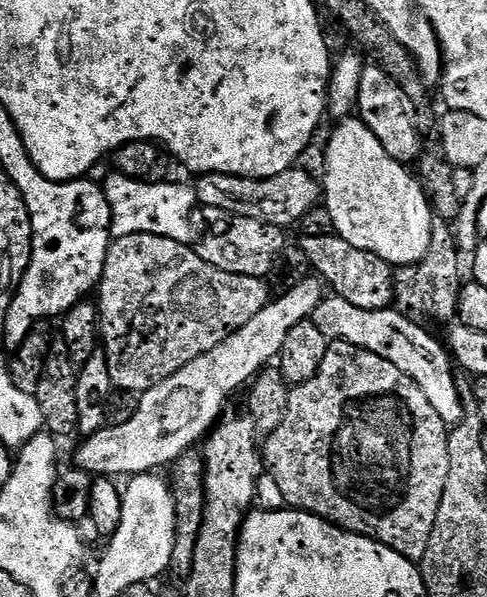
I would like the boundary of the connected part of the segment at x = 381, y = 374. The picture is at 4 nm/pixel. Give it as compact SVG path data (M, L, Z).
M330 342L327 348L327 356L323 356L323 364L319 364L319 372L311 380L294 385L289 392L289 403L287 404L287 416L283 416L283 424L279 424L279 428L275 428L273 434L268 435L263 442L263 466L271 476L275 476L275 481L279 483L279 489L283 492L283 500L286 507L303 510L306 514L314 514L329 522L333 526L339 527L352 534L359 536L367 536L374 538L379 544L383 544L387 548L391 548L395 552L399 552L399 556L409 558L415 563L420 563L423 552L427 552L427 540L431 540L431 528L435 528L435 515L439 513L439 500L443 500L443 488L447 488L447 472L451 468L451 460L447 456L447 444L449 443L449 430L445 425L445 421L439 416L439 412L435 412L435 408L431 408L431 400L427 400L427 396L423 393L423 388L419 388L419 384L415 384L415 380L411 380L411 376L407 376L403 372L399 372L399 368L395 368L395 364L391 364L391 360L383 360L383 356L375 356L375 352L367 352L358 346L352 346L346 342Z

